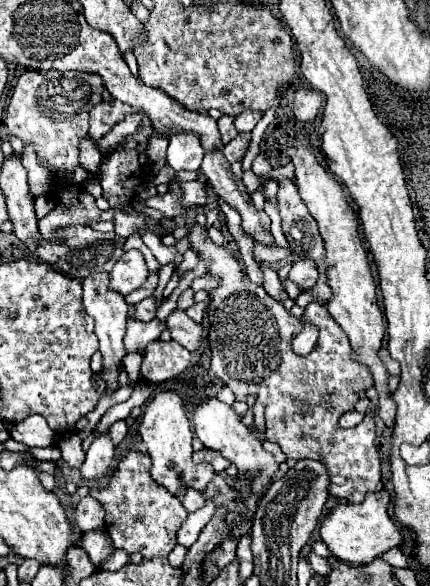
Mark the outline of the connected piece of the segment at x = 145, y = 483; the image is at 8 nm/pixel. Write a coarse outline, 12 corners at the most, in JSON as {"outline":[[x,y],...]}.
{"outline":[[126,452],[90,496],[116,550],[168,558],[188,512]]}

